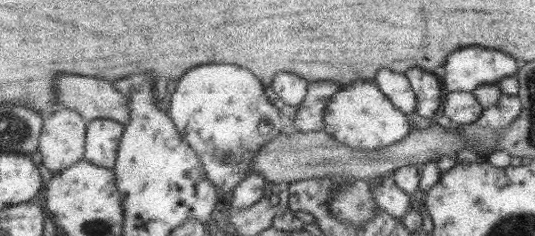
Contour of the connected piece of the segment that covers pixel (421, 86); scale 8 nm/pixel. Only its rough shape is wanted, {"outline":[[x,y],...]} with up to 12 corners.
{"outline":[[410,69],[418,117],[430,119],[440,107],[437,72]]}

